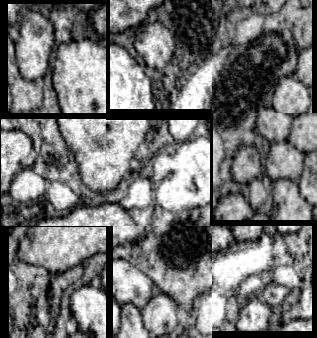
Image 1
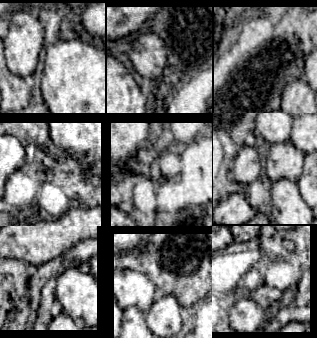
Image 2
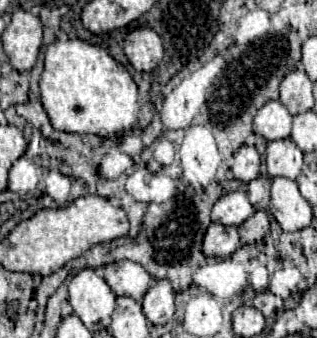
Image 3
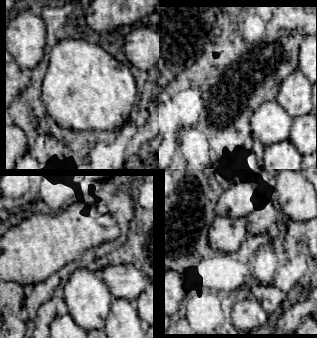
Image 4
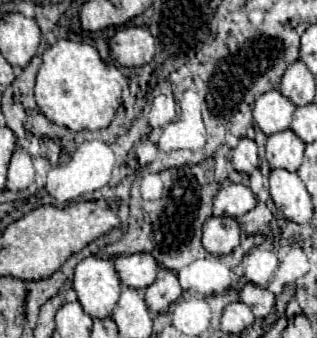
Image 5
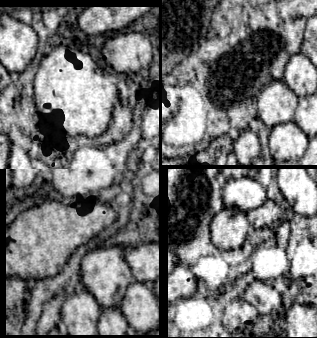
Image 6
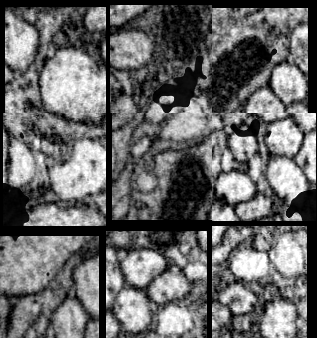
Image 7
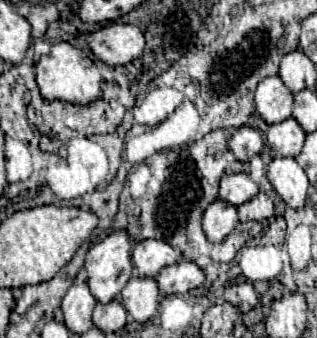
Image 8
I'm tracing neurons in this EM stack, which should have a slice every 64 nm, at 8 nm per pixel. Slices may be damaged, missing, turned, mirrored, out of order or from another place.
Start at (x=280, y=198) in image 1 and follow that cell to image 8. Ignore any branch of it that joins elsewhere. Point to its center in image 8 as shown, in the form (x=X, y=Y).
(x=285, y=174)

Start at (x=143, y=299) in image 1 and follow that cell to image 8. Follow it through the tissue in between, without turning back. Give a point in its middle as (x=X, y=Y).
(x=150, y=256)

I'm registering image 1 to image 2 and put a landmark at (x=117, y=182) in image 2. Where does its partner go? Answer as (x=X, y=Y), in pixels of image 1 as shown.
(x=111, y=180)

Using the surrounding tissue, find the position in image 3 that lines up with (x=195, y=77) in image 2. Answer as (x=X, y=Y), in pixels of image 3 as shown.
(x=194, y=71)

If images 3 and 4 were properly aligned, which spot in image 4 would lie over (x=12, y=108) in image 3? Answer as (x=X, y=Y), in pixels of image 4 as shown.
(x=18, y=108)

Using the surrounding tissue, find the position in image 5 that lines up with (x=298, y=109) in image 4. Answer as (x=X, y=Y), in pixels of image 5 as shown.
(x=300, y=102)

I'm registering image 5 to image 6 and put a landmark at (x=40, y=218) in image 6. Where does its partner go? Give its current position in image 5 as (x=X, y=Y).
(x=34, y=222)

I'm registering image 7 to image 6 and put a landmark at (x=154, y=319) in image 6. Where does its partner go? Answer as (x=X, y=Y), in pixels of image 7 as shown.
(x=143, y=328)

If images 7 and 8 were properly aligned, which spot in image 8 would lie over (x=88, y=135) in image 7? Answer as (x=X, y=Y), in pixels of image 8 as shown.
(x=86, y=135)

